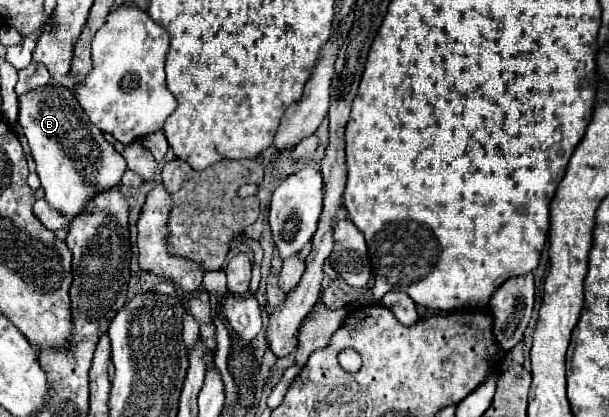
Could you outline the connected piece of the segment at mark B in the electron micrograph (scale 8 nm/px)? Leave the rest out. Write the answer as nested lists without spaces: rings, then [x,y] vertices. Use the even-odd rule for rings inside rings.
[[[48,85],[32,95],[24,95],[24,99],[20,99],[18,123],[22,125],[32,149],[44,199],[64,217],[66,223],[72,223],[72,219],[82,215],[86,203],[90,203],[98,193],[120,185],[126,171],[124,157],[104,139],[104,133],[90,123],[88,115],[84,115],[84,109],[70,91]]]

